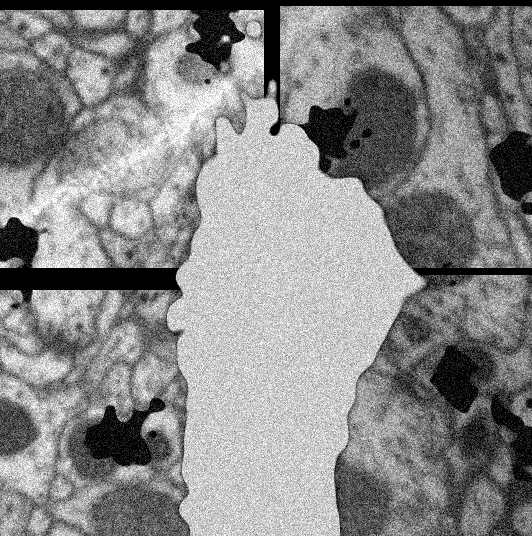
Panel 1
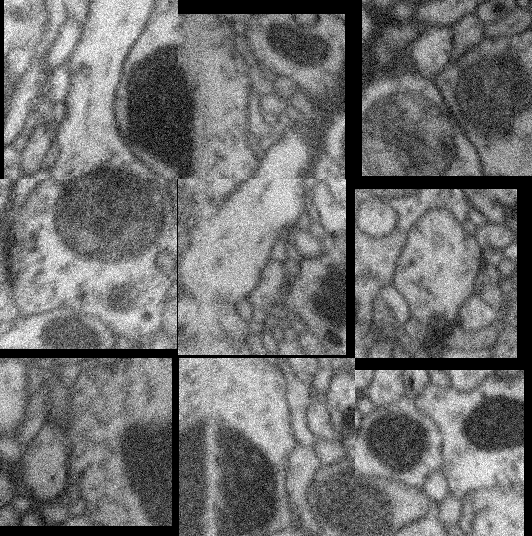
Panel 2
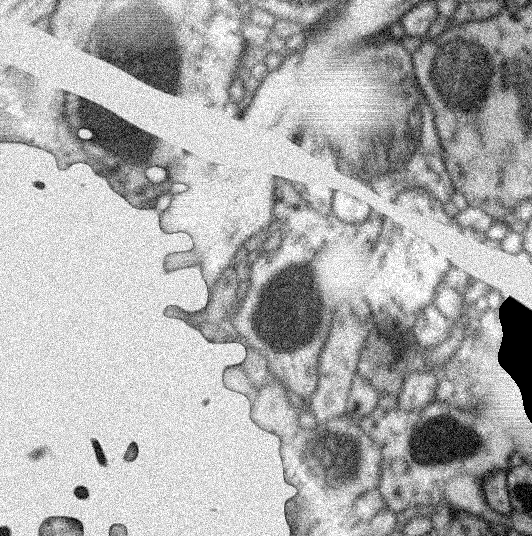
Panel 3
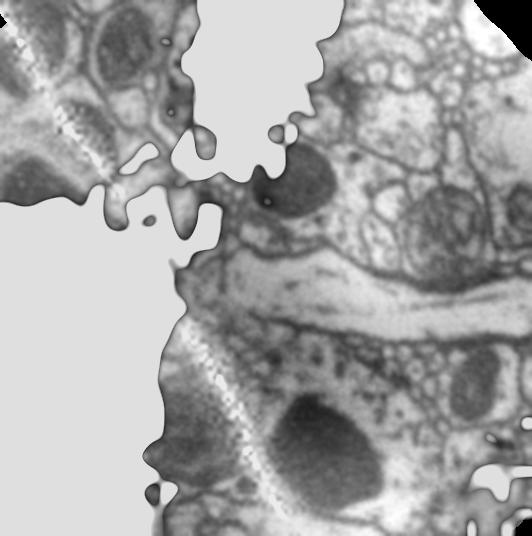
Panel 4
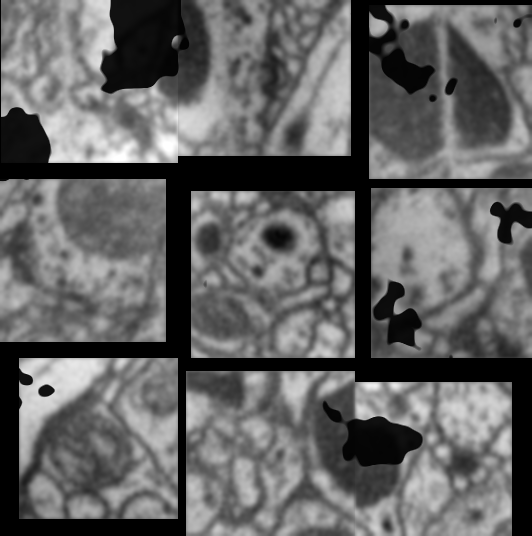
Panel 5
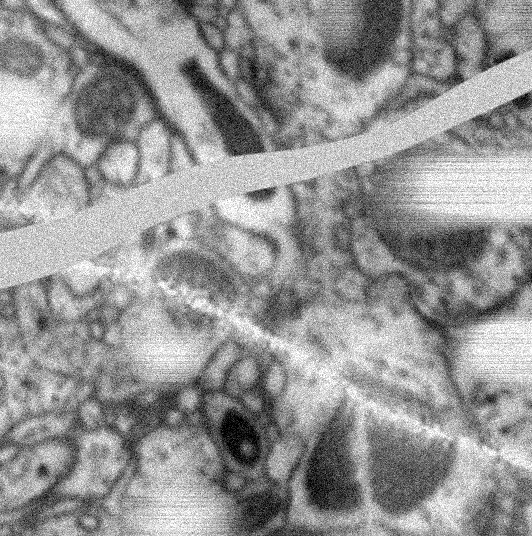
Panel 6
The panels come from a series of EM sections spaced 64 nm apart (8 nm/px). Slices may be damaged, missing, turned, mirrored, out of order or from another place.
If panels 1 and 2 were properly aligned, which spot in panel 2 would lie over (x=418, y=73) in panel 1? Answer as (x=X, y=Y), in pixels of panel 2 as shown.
(x=131, y=51)

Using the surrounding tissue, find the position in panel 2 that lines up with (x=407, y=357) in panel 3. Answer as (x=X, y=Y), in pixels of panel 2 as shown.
(x=454, y=343)

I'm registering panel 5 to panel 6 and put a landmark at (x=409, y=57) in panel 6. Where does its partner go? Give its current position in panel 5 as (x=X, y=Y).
(x=309, y=465)

